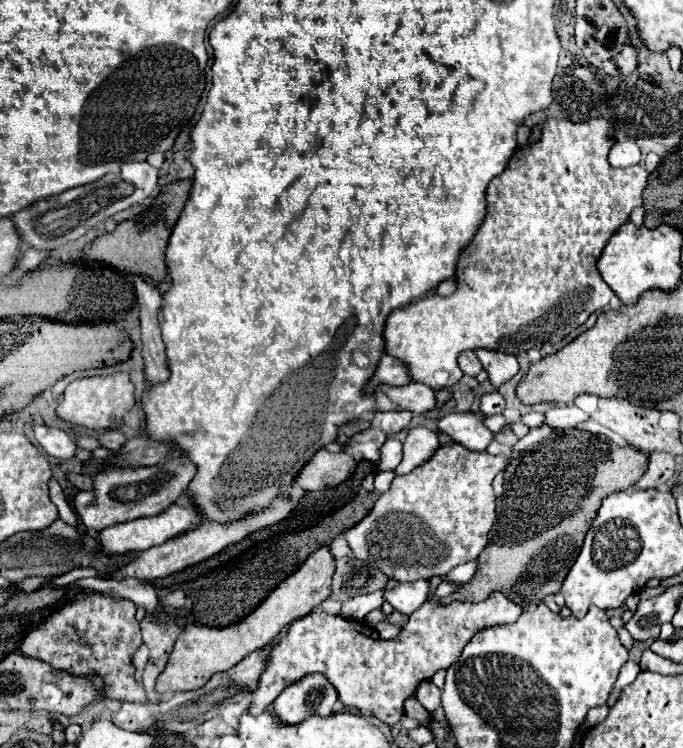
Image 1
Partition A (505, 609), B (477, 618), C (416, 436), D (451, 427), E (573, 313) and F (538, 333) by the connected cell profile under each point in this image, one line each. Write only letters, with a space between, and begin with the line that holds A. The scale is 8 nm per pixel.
A B
C
D
E F

